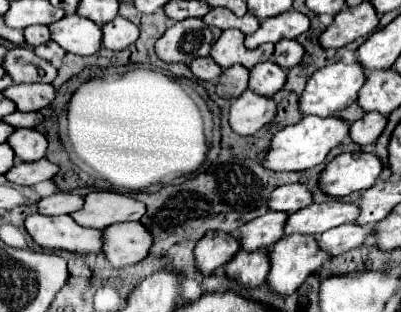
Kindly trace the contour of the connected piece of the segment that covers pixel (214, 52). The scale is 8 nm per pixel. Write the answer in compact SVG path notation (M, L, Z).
M223 30L219 40L213 44L209 56L225 70L233 64L241 64L245 68L253 68L259 62L267 62L273 56L273 44L261 44L255 50L245 48L245 34L241 30Z

